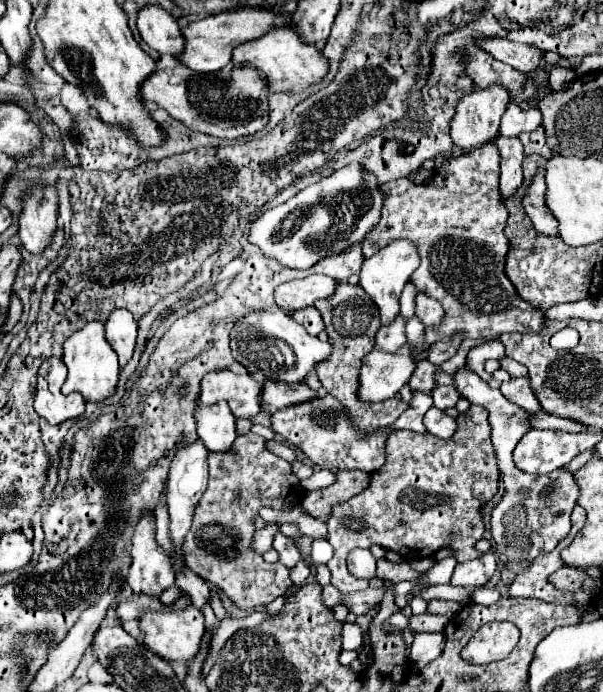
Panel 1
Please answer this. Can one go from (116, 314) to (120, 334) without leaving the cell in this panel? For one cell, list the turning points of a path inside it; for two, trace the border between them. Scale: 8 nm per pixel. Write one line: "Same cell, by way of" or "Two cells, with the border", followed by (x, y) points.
Same cell, by way of (120, 324)

